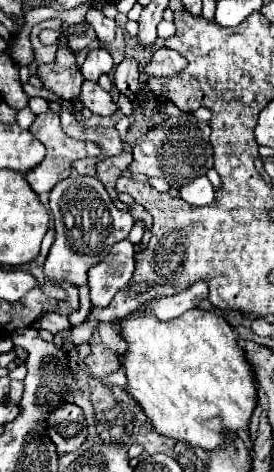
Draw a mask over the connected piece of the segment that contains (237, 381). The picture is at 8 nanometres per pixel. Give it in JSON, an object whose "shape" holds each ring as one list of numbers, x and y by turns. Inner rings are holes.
{"shape":[[190,310,170,322,134,312,120,320,128,342,124,370,128,392,142,406,158,434,184,442,190,448,212,452,226,442,224,432,248,430,258,404,256,370,238,346,238,332,224,316,208,310]]}

